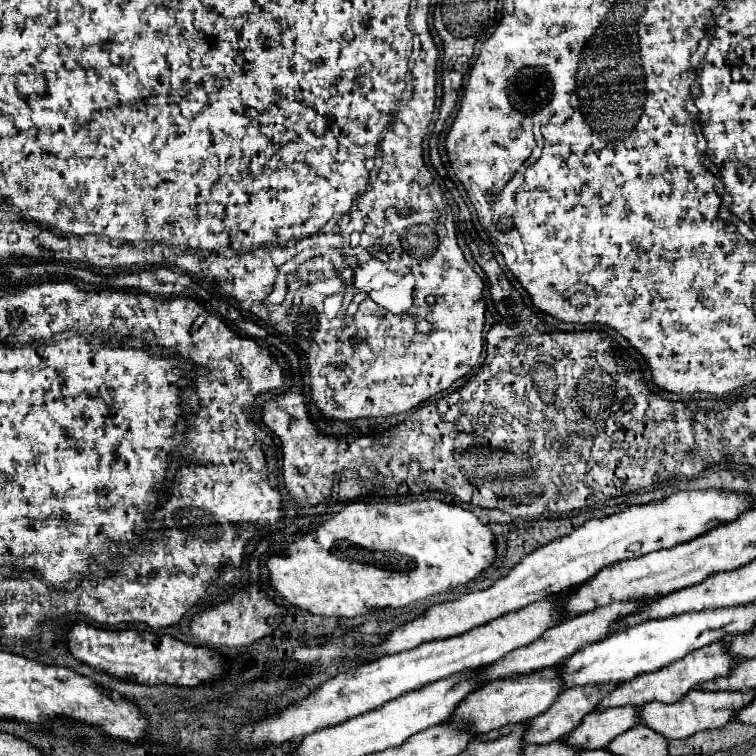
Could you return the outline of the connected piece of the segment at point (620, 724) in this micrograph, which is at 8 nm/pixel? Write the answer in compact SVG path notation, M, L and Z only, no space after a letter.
M628 704L628 706L618 706L618 708L604 708L602 712L592 712L588 714L582 724L570 732L566 736L568 744L574 746L574 748L580 748L580 750L594 750L594 748L606 748L616 736L620 736L622 732L630 730L632 726L638 724L638 716L640 716L640 706L634 706L634 704Z

